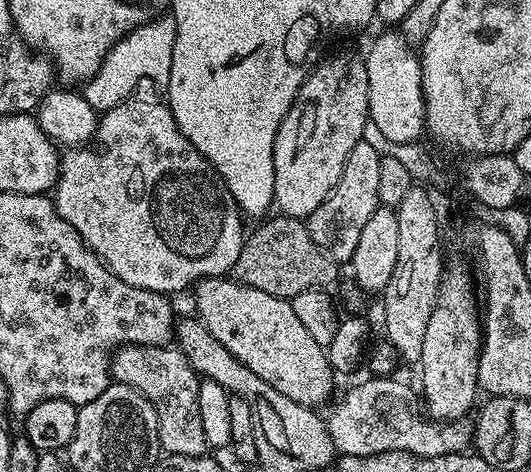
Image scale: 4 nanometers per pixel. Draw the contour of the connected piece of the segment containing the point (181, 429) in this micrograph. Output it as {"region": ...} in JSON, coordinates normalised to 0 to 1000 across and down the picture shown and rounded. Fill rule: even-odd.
{"region":[[[234,729],[218,737],[209,756],[209,792],[218,807],[241,814],[275,839],[281,854],[290,856],[299,888],[299,945],[309,960],[326,966],[380,966],[392,956],[386,936],[386,911],[379,911],[379,869],[371,860],[371,826],[379,803],[363,784],[356,758],[335,733],[303,729]]]}

